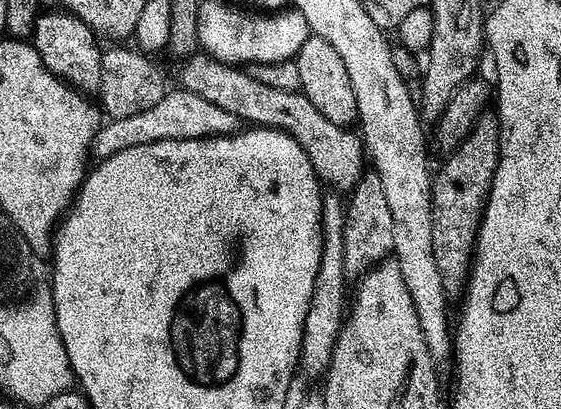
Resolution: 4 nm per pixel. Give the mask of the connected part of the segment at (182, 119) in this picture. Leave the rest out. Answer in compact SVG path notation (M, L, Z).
M176 86L174 90L165 91L164 97L147 110L139 114L130 114L126 118L109 119L101 123L98 134L90 149L93 161L99 162L118 154L118 150L130 150L130 146L146 146L150 142L163 140L202 140L210 136L231 136L237 131L238 119L230 110L224 110L198 94Z

